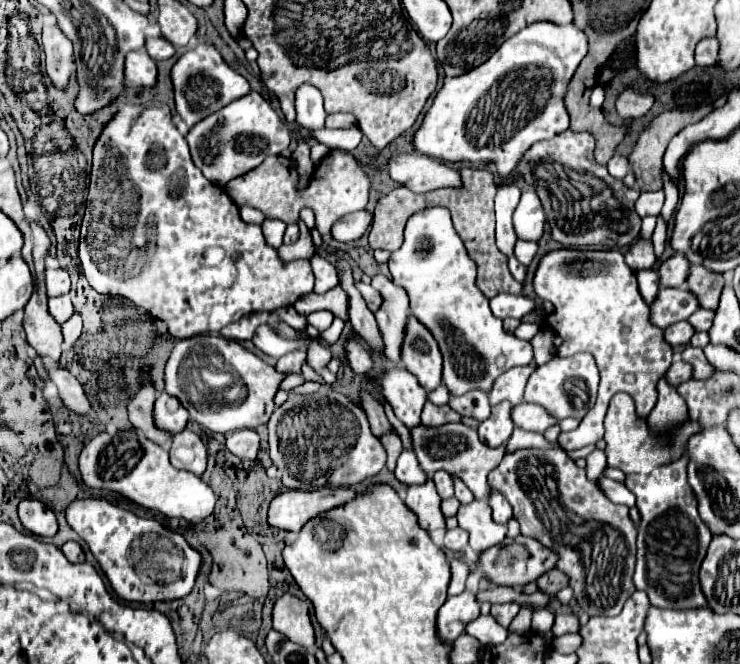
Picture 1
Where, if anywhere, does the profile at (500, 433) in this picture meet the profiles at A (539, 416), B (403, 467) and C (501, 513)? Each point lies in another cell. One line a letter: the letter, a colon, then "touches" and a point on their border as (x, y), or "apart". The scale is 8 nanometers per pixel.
A: touches (512, 418)
B: apart
C: apart

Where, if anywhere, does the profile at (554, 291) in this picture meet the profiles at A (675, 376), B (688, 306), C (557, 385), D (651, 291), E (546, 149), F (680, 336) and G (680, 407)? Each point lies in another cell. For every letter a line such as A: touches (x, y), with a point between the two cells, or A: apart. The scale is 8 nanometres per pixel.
A: touches (669, 367)
B: touches (652, 322)
C: touches (598, 371)
D: touches (639, 291)
E: touches (590, 248)
F: touches (665, 339)
G: touches (657, 396)

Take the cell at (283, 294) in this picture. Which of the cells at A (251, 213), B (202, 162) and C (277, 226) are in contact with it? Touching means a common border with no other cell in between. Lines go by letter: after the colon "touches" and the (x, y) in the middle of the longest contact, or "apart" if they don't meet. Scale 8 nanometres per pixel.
A: touches (246, 221)
B: touches (198, 168)
C: touches (266, 240)

